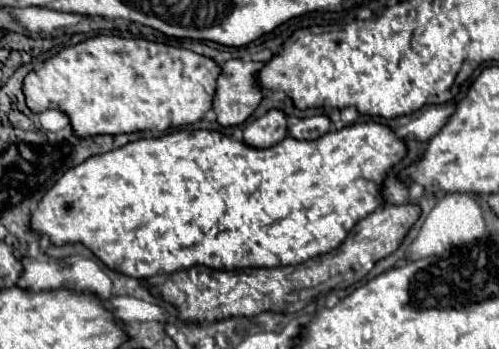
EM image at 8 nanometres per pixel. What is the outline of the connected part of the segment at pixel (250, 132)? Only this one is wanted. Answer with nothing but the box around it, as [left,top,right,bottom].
[243,110,287,148]

